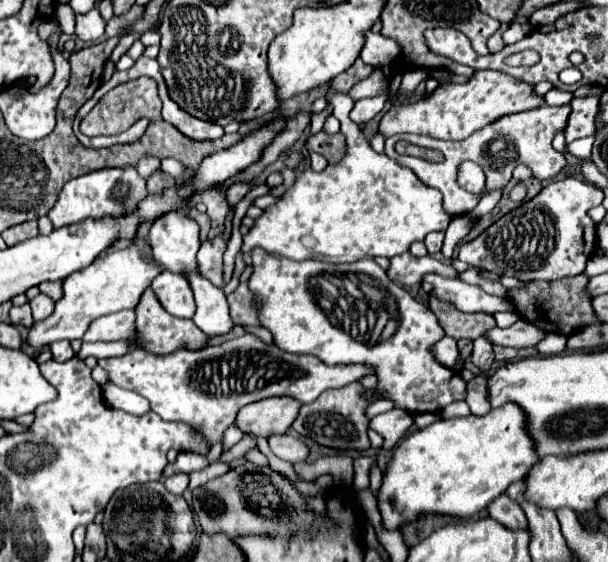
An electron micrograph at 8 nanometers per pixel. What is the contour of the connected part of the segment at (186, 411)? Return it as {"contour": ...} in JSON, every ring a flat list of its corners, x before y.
{"contour":[[249,333,237,339,229,339,221,345,211,345,205,351,177,351,177,355,157,357,157,355,149,355,145,351,133,349,123,357,99,359,97,365,109,373,109,381,115,383,117,387,143,395,149,401,151,411,155,411,161,419,183,421,199,427,211,445,215,445,223,437,223,431,235,421,237,411,253,401,289,395,301,403,313,403,327,389,341,389,349,383,361,381,363,377,375,373,371,365,327,365,313,355,291,355,273,345,265,345,261,339]]}

